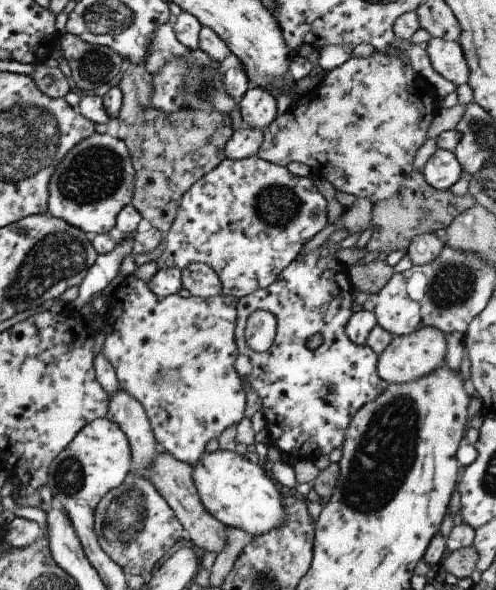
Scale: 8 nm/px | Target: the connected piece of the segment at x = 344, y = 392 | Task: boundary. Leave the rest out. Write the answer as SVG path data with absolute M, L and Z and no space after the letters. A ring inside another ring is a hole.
M317 247L315 251L311 253L297 254L294 261L291 261L279 274L278 277L268 287L257 289L253 293L247 296L241 297L237 301L236 306L236 325L234 328L234 343L238 354L247 357L251 362L251 371L249 375L243 376L242 381L257 393L259 400L261 401L261 414L266 418L266 431L268 435L269 443L275 447L281 455L285 455L290 461L308 460L315 462L315 459L320 455L328 455L333 449L340 449L343 446L343 441L346 435L347 427L353 418L353 415L368 402L371 402L373 398L380 395L388 385L385 381L379 379L376 373L376 364L378 359L378 353L372 352L368 346L354 345L345 336L345 325L348 323L350 316L352 315L351 304L353 299L353 288L348 280L347 267L343 263L340 263L335 259L334 254L331 253L327 247ZM256 310L264 310L271 313L276 318L276 333L273 339L273 344L268 351L262 353L256 353L249 350L246 347L244 341L244 326L248 316ZM312 335L321 335L321 345L317 349L310 351L305 347L305 341Z

